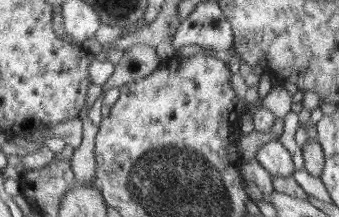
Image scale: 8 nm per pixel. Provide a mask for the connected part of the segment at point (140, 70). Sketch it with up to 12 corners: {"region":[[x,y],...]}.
{"region":[[137,42],[115,65],[102,86],[112,87],[145,78],[160,60],[148,44]]}

